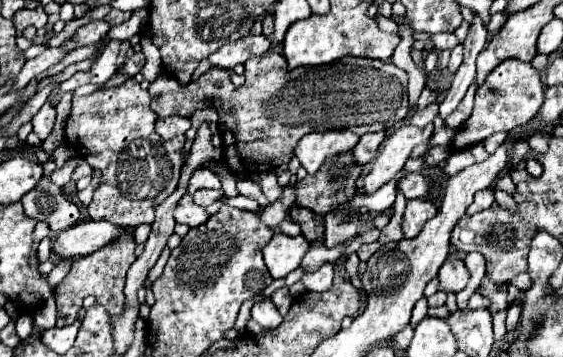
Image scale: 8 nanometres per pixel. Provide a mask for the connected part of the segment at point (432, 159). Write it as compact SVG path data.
M434 146L426 152L426 164L428 166L440 166L450 156L450 148L446 146Z

